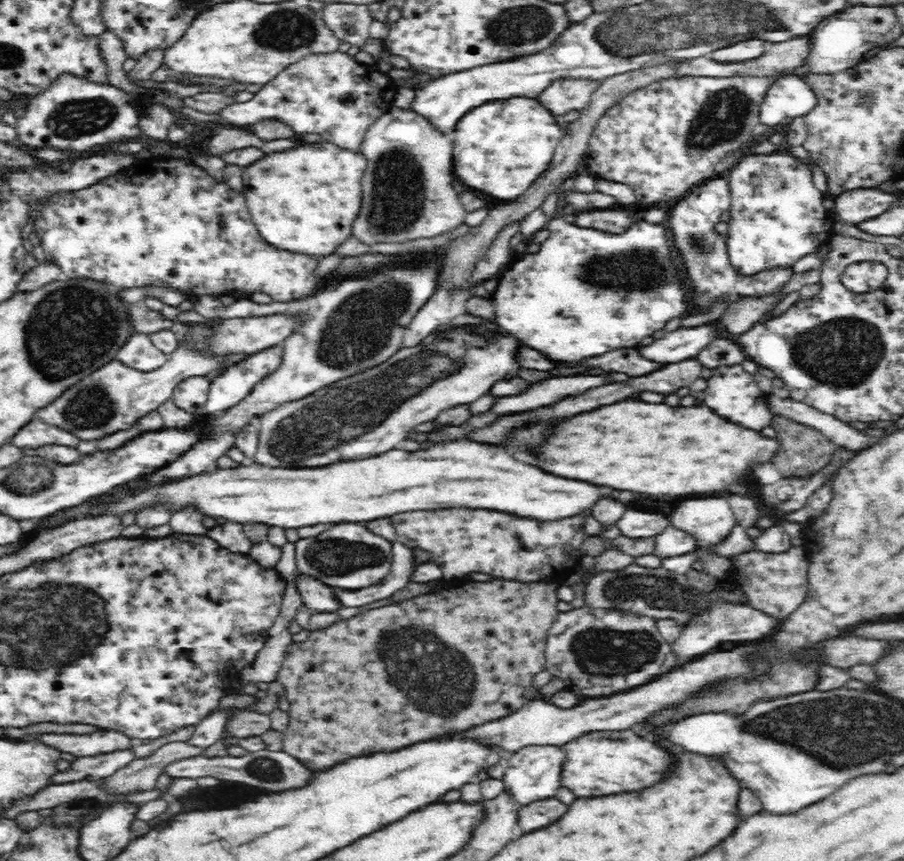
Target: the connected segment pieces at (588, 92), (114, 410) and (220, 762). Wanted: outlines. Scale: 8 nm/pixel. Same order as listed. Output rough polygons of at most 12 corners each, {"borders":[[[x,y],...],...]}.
{"borders":[[[558,77],[538,100],[561,118],[572,110],[582,114],[598,79]],[[217,323],[186,326],[160,368],[112,360],[36,418],[84,440],[130,428],[180,382],[224,368]],[[284,750],[193,756],[162,769],[172,778],[214,776],[288,790],[310,772]]]}

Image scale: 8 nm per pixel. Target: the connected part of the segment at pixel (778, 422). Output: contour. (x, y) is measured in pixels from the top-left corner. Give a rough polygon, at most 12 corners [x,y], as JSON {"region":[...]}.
{"region":[[774,418],[782,450],[772,460],[786,478],[808,478],[838,446],[819,430]]}

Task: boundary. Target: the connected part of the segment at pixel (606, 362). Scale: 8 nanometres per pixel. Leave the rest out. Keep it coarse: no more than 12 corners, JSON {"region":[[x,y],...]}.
{"region":[[612,350],[584,364],[624,372],[628,376],[646,376],[664,368],[648,362],[636,350]]}

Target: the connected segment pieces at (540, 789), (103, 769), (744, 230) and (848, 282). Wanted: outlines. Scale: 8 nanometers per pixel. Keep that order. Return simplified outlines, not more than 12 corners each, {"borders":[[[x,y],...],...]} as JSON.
{"borders":[[[526,746],[510,756],[504,784],[522,804],[554,798],[568,754]],[[130,750],[78,758],[50,784],[104,778],[134,760]],[[786,151],[728,174],[730,263],[791,266],[828,246],[825,193]],[[856,260],[843,267],[841,281],[858,294],[878,290],[888,267]]]}

